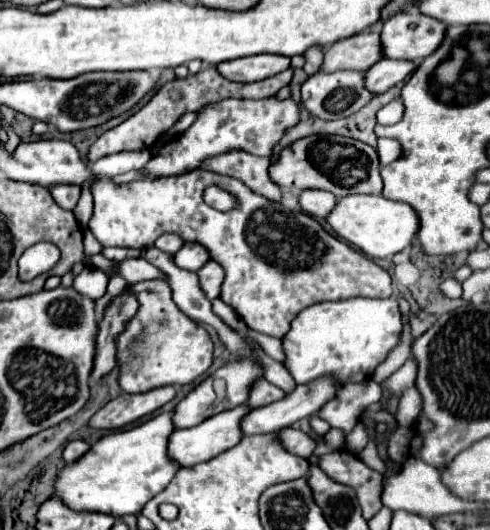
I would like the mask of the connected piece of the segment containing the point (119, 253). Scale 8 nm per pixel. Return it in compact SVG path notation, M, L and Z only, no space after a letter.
M104 248L102 256L106 256L108 260L124 260L124 258L136 258L140 256L140 249L130 248Z

